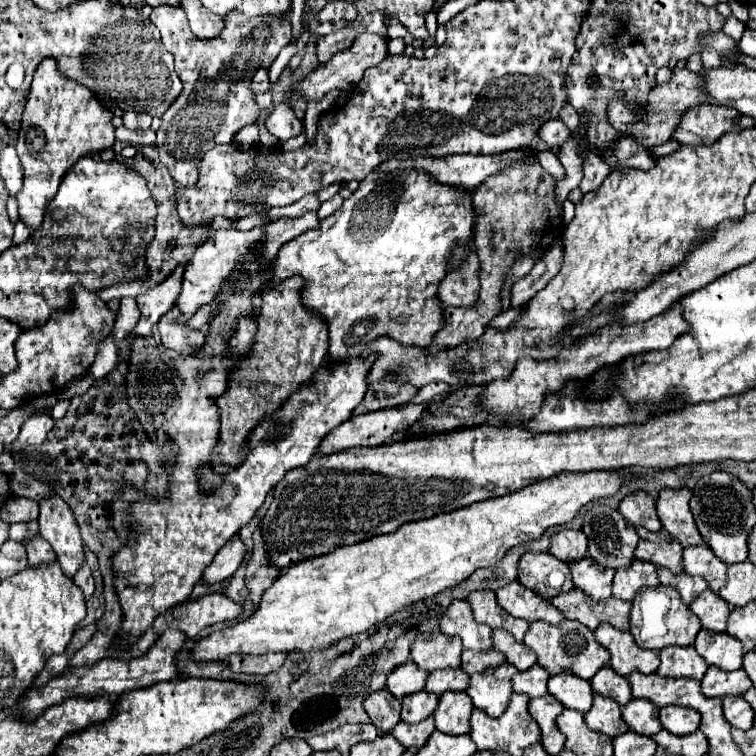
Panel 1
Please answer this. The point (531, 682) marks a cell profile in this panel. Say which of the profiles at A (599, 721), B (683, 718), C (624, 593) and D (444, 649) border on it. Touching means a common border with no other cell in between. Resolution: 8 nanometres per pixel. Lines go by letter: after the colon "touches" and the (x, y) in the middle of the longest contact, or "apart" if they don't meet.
A: apart
B: apart
C: apart
D: apart

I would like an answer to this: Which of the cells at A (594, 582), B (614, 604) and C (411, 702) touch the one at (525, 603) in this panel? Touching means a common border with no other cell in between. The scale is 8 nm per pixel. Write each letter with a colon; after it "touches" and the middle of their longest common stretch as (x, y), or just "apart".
A: apart
B: touches (557, 609)
C: apart

